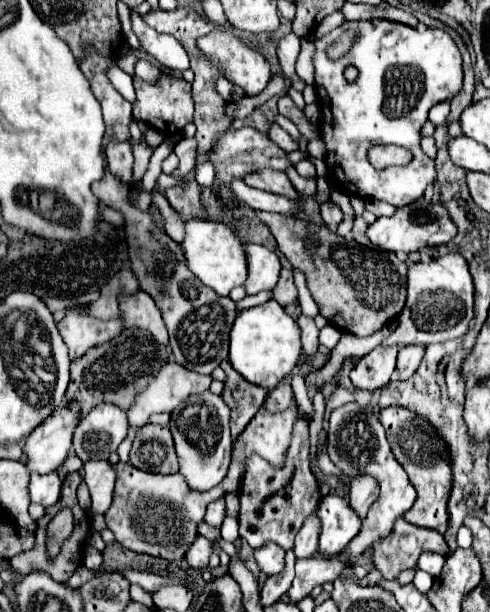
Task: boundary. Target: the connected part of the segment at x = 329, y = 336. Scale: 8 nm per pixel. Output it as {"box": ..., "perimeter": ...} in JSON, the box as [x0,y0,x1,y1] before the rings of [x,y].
{"box":[319,323,341,347],"perimeter":[[[329,323],[327,327],[321,329],[321,333],[319,333],[319,343],[325,345],[325,347],[335,347],[337,341],[339,341],[339,337],[341,337],[341,329],[337,329],[335,325]]]}

